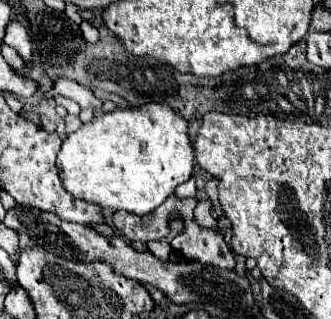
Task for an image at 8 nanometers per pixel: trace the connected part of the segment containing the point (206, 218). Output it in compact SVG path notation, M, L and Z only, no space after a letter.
M201 199L195 207L195 219L199 225L205 225L205 227L215 227L215 217L211 215L211 201L209 199Z

